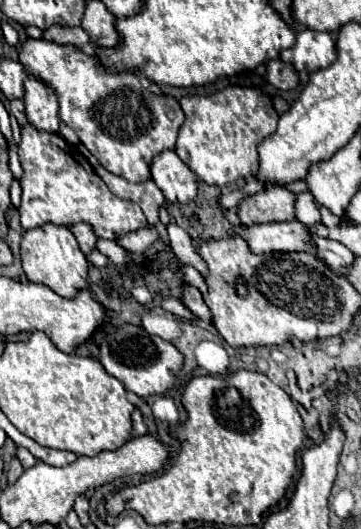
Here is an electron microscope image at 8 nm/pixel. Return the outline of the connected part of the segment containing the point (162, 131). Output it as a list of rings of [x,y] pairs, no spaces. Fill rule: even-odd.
[[[29,39],[19,49],[19,61],[25,69],[51,85],[59,97],[59,119],[65,121],[81,139],[81,143],[99,159],[99,163],[117,177],[127,179],[129,183],[149,181],[151,179],[151,161],[165,149],[175,149],[179,127],[185,121],[185,115],[179,107],[179,101],[171,95],[151,93],[147,79],[131,71],[107,71],[95,55],[87,55],[73,45],[59,45],[45,39]],[[171,111],[175,117],[171,119]]]

